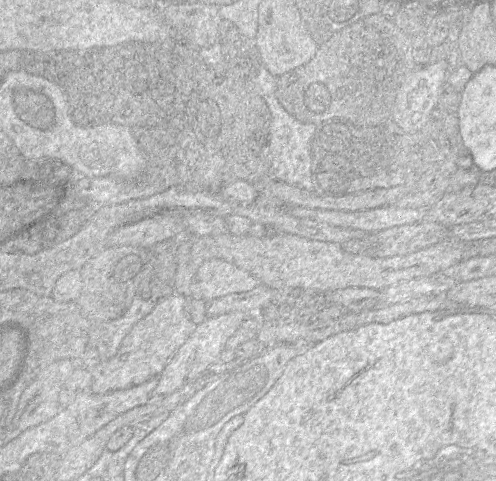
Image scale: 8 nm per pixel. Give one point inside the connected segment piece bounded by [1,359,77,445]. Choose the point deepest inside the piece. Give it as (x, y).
(39, 403)

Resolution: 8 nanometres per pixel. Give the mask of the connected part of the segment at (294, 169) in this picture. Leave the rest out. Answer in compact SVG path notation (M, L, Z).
M264 64L260 65L260 71L252 81L253 87L265 100L270 112L266 127L269 175L288 185L313 191L312 140L317 125L301 122L285 110L276 97L277 83L278 77L272 75Z

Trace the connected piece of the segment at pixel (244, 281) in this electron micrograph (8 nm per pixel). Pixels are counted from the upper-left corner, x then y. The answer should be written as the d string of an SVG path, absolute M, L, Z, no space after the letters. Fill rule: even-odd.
M210 259L198 269L190 286L190 298L208 302L230 294L249 292L260 284L250 272L222 259Z

